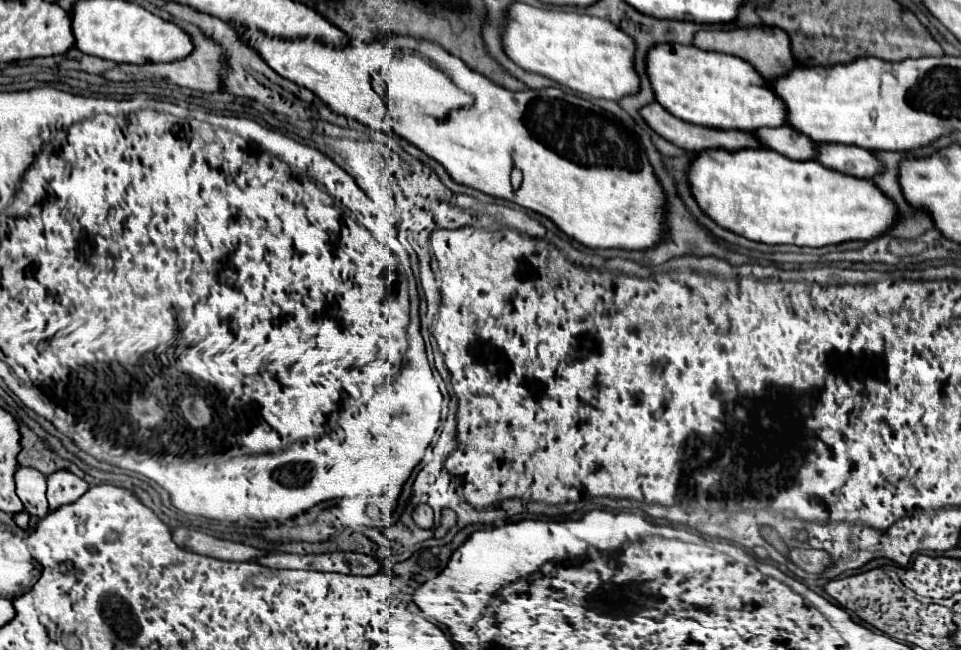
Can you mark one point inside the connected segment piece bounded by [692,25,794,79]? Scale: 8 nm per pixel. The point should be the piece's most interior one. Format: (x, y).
(768, 49)

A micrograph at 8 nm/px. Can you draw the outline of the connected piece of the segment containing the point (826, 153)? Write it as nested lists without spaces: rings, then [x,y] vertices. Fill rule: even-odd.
[[[820,143],[814,147],[816,161],[832,171],[852,177],[872,177],[880,171],[880,161],[862,147],[840,145],[840,143]]]

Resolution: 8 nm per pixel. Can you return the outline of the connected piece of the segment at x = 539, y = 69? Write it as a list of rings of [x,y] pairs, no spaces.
[[[512,3],[506,11],[502,49],[524,71],[544,75],[590,97],[618,101],[624,95],[636,93],[640,85],[632,65],[632,39],[606,19]]]

